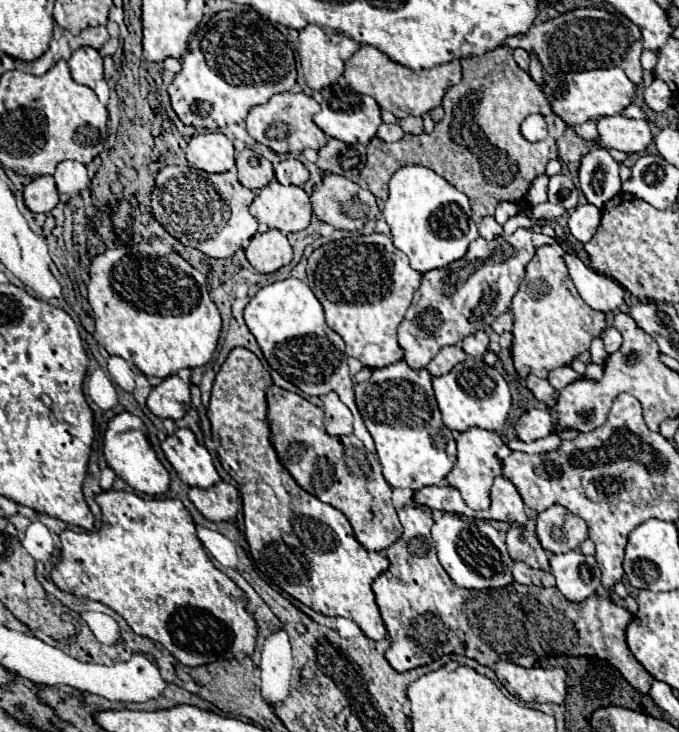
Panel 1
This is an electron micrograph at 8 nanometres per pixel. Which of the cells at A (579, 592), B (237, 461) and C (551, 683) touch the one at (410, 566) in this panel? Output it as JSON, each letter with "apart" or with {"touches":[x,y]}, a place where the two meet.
{"A":{"touches":[572,600]},"B":{"touches":[375,598]},"C":{"touches":[515,663]}}

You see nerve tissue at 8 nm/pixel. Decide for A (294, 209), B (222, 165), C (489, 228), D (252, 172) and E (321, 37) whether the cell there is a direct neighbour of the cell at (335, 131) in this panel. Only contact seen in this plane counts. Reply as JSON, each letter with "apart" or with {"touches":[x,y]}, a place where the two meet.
{"A":"apart","B":"apart","C":"apart","D":"apart","E":{"touches":[328,86]}}

